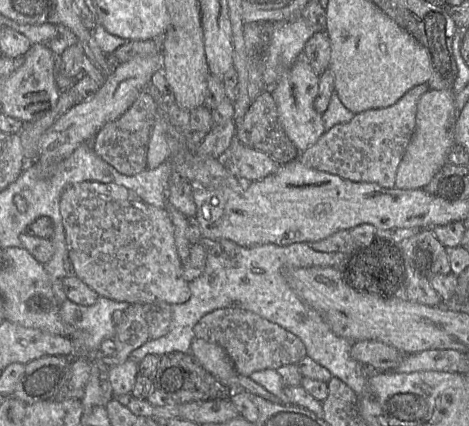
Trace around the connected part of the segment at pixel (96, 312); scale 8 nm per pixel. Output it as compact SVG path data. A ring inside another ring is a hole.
M99 296L91 306L82 306L66 298L60 303L60 317L85 332L77 334L79 337L77 354L86 356L99 350L104 339L112 338L115 324L112 313L116 310L124 311L130 304L117 302Z

